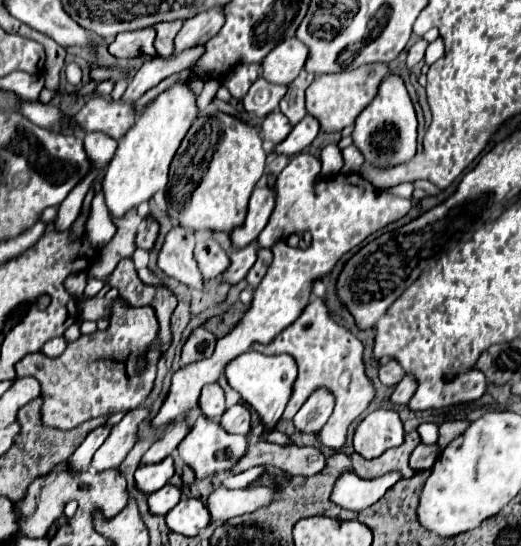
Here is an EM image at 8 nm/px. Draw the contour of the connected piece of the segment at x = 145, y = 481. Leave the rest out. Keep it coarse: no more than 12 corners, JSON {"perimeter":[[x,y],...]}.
{"perimeter":[[173,458],[139,466],[135,486],[143,494],[161,490],[175,474]]}

